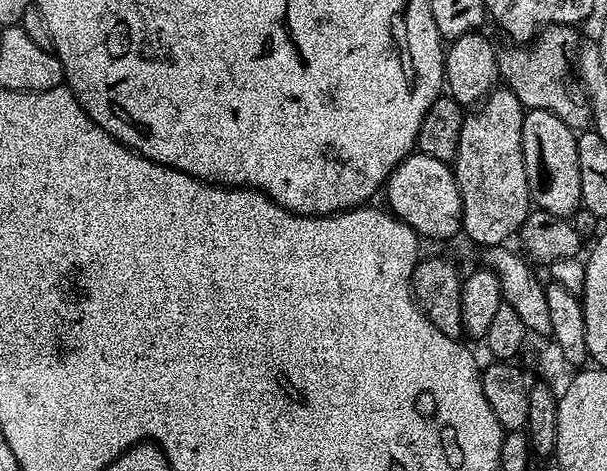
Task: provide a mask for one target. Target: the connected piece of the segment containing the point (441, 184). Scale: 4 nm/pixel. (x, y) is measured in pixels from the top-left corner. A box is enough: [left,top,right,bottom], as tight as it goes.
[384,152,462,239]

